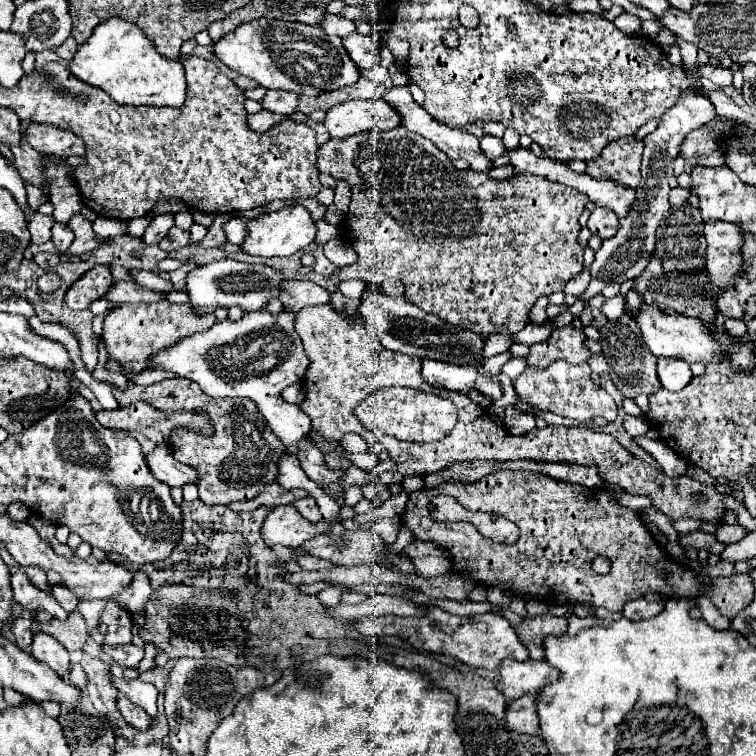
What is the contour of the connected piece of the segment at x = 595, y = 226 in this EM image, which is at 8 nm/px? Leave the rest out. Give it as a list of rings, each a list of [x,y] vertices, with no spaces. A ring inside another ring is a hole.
[[[596,206],[586,222],[586,226],[590,228],[592,234],[600,236],[600,238],[608,238],[608,236],[614,236],[620,228],[620,222],[616,220],[616,214],[614,212],[608,212],[608,208],[600,208]]]

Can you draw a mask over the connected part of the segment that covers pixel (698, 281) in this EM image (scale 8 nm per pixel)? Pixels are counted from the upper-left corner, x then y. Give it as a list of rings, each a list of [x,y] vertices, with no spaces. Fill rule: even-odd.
[[[652,252],[648,266],[644,268],[644,272],[634,280],[632,290],[642,298],[644,304],[650,306],[662,306],[662,308],[672,308],[680,314],[688,314],[694,318],[700,318],[704,322],[714,322],[718,316],[718,308],[716,308],[716,294],[722,292],[720,286],[712,284],[708,278],[706,268],[700,270],[690,270],[690,272],[664,272],[660,258]]]

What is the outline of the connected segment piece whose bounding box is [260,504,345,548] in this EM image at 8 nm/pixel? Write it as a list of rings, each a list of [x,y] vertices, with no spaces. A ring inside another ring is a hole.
[[[290,504],[290,506],[276,506],[268,512],[260,536],[266,542],[266,546],[274,546],[274,544],[282,544],[288,548],[300,546],[306,540],[314,538],[316,534],[322,534],[324,530],[330,530],[338,536],[342,536],[345,528],[341,520],[338,522],[320,522],[320,524],[312,524],[308,520],[304,520],[304,516],[300,516],[300,512]]]

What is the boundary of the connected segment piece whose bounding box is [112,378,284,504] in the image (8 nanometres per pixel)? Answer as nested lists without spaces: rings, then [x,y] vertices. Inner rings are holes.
[[[174,378],[162,380],[152,386],[138,386],[132,384],[126,390],[112,386],[112,394],[120,406],[130,406],[134,402],[146,400],[150,406],[164,410],[164,412],[200,412],[206,414],[214,434],[204,436],[196,430],[176,428],[170,436],[168,448],[172,456],[192,466],[198,472],[198,492],[204,504],[228,504],[234,500],[250,500],[254,498],[264,486],[276,482],[278,474],[278,460],[284,454],[284,444],[272,436],[272,430],[266,426],[264,416],[252,404],[252,400],[236,400],[236,398],[210,398],[204,394],[192,380],[188,378]]]

